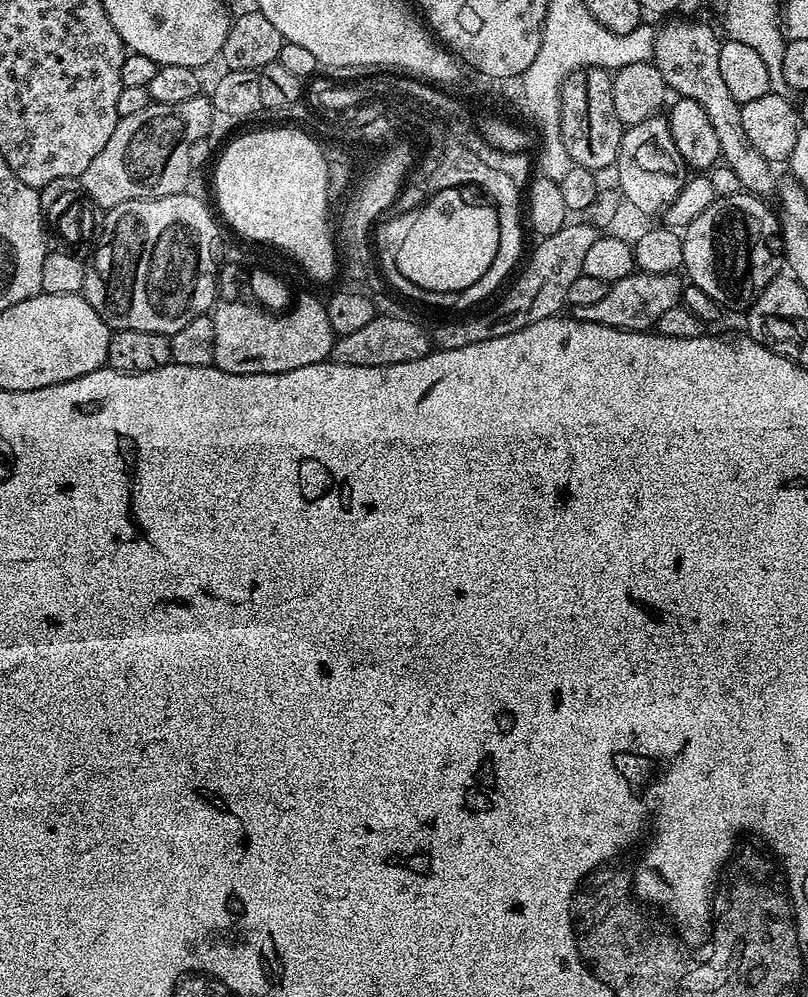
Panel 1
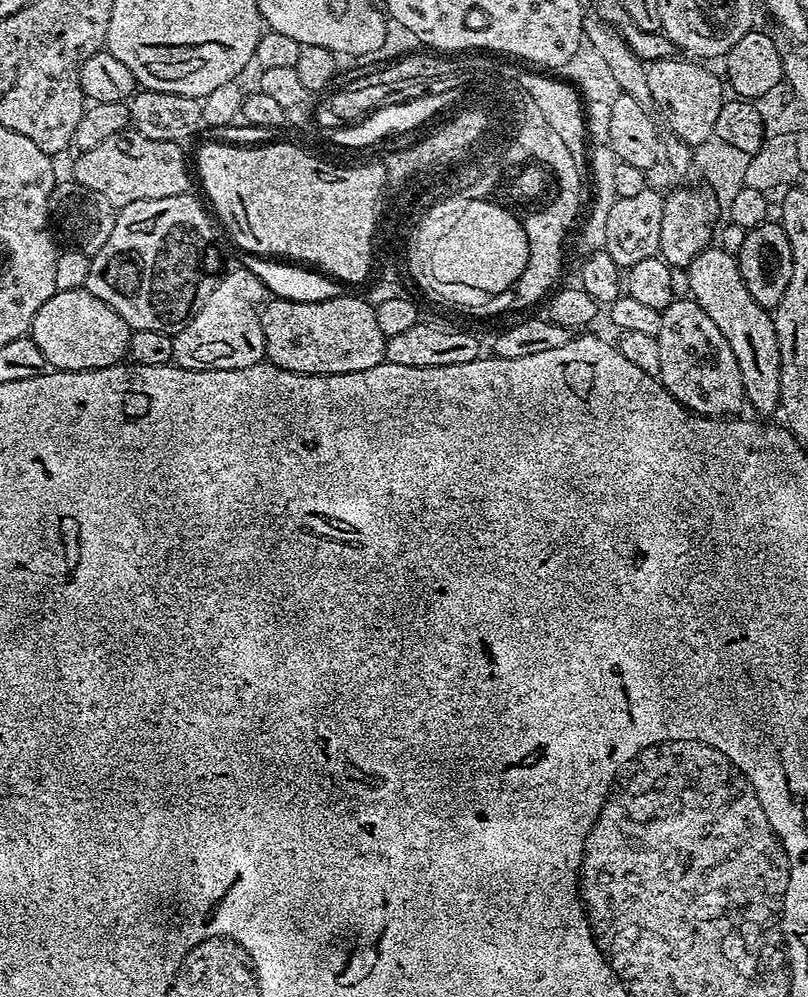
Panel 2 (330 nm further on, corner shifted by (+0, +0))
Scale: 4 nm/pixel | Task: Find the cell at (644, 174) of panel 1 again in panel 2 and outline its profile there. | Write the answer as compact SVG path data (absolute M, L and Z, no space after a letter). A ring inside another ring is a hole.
M719 246L704 248L689 262L687 295L710 316L730 344L742 376L744 398L747 407L752 407L761 417L768 416L780 407L779 398L779 350L778 337L774 330L773 313L758 306L742 282L736 256Z

